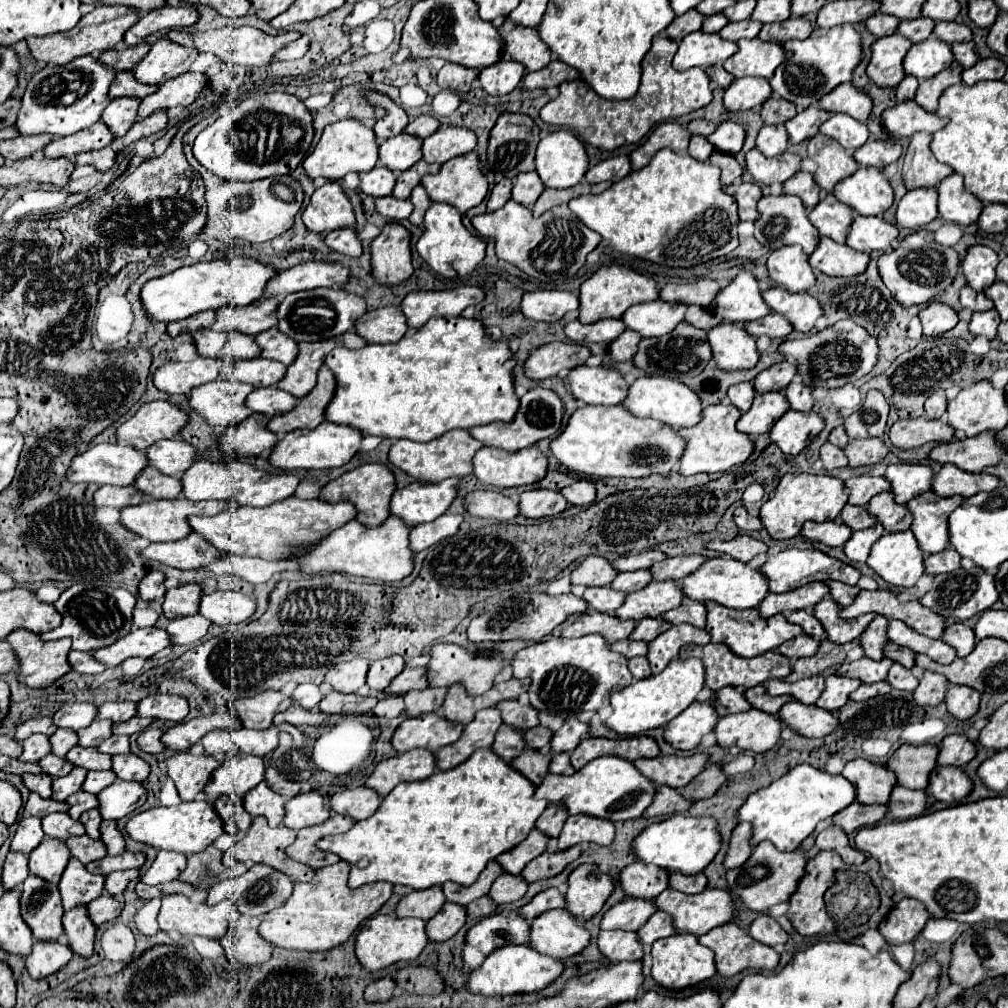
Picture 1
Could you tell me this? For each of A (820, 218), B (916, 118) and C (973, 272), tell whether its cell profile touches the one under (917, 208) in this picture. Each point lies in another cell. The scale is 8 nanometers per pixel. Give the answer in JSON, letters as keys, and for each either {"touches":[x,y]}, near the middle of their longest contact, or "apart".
{"A":"apart","B":"apart","C":"apart"}

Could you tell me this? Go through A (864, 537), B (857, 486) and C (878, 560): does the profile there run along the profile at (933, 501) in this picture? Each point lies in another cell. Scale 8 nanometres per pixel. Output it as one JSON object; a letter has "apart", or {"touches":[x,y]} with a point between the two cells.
{"A":"apart","B":"apart","C":{"touches":[917,542]}}

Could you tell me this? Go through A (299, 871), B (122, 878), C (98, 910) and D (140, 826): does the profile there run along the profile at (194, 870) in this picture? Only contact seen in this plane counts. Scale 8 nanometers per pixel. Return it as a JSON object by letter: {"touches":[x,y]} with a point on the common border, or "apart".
{"A":{"touches":[234,863]},"B":"apart","C":"apart","D":{"touches":[201,850]}}

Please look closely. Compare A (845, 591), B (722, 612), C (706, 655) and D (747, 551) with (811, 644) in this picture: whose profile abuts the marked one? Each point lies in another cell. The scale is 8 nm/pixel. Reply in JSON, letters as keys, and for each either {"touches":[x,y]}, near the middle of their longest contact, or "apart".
{"A":"apart","B":{"touches":[790,639]},"C":{"touches":[784,654]},"D":"apart"}

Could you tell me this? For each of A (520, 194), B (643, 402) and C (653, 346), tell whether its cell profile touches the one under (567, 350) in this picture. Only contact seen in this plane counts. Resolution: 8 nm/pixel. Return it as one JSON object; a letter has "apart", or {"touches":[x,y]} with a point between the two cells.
{"A":"apart","B":"apart","C":"apart"}

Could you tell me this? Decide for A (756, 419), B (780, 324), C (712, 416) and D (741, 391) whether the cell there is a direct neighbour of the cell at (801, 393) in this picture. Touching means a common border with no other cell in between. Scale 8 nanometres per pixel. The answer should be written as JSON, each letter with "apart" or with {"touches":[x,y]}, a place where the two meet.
{"A":{"touches":[786,398]},"B":"apart","C":"apart","D":"apart"}

